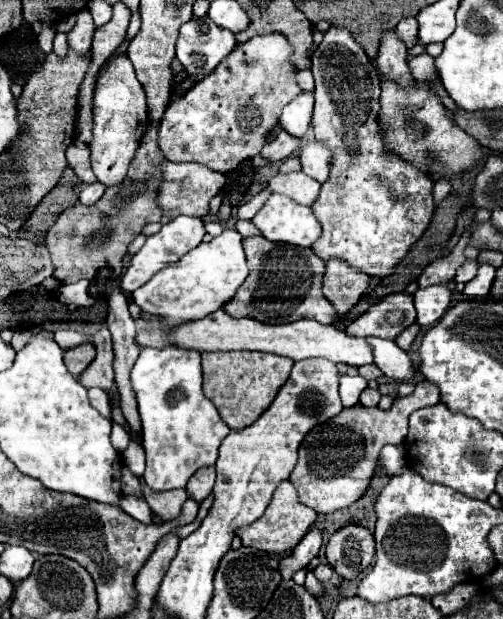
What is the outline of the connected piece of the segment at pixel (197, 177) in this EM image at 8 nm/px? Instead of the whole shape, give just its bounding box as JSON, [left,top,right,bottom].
[158,162,226,224]

